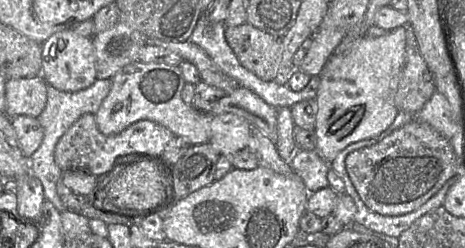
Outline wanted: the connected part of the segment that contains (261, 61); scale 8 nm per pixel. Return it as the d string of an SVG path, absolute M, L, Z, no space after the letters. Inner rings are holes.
M248 23L227 27L225 38L240 64L264 81L273 81L281 63L281 39Z

